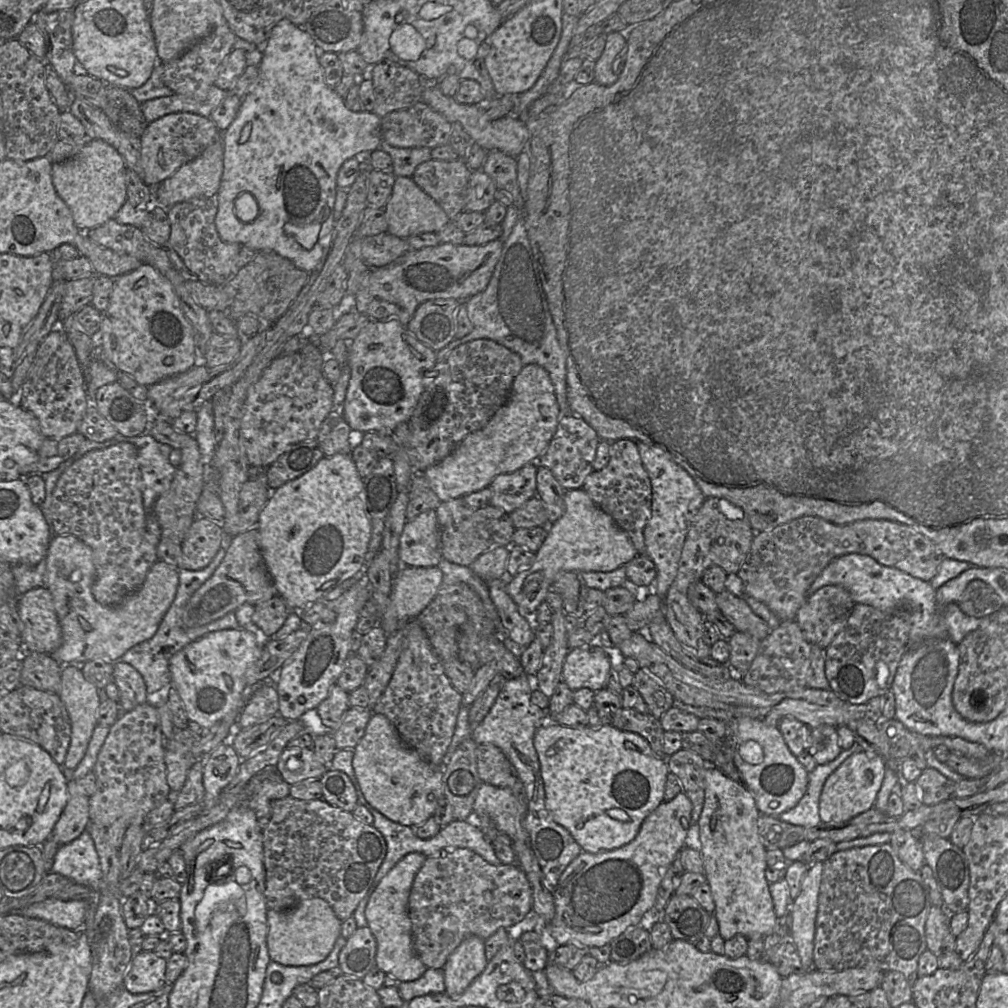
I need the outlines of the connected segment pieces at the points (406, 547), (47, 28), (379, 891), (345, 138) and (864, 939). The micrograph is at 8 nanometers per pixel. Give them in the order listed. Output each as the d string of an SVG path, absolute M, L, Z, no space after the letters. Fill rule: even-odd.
M435 510L425 511L405 524L400 536L399 558L406 566L438 566L443 557Z
M74 9L53 13L39 11L30 21L36 24L42 33L47 49L46 58L66 87L72 82L75 75L74 65L78 62L72 39L74 12Z
M419 852L406 854L381 879L365 907L367 926L376 940L375 965L398 981L416 980L428 969L414 952L408 911L413 880L426 859L427 857Z
M284 19L279 21L269 30L267 47L263 52L261 63L258 66L258 78L253 87L242 98L239 111L230 124L223 132L223 173L219 190L216 194L218 211L215 217L215 226L222 241L227 243L239 243L255 251L274 251L284 258L289 259L297 268L308 273L312 272L320 263L323 256L330 248L335 220L333 208L338 189L336 178L342 164L363 152L373 152L380 148L382 142L381 118L374 112L353 112L347 109L343 98L339 96L335 89L330 88L324 80L323 70L319 63L319 52L313 38L303 29ZM250 122L251 130L248 140L244 143L239 142L241 131ZM242 192L250 192L257 200L259 213L252 222L245 223L240 221L235 214L235 200Z
M889 843L836 851L823 862L813 950L813 961L815 969L825 972L839 972L848 968L864 967L878 969L884 972L897 971L902 973L910 986L913 987L916 979L919 977L917 973L919 957L924 951L927 950L925 922L931 906L932 903L928 886L923 881L920 872L916 872L906 866L899 859Z

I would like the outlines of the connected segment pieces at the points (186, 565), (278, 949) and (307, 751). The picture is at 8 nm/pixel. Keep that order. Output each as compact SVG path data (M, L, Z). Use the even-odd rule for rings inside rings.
M196 516L182 542L179 569L202 570L207 567L226 540L222 525Z
M319 897L302 900L282 911L268 908L267 922L267 948L270 959L285 966L308 966L322 962L340 936L342 924L330 904Z
M286 748L280 755L276 768L289 785L319 780L328 770L312 748ZM291 757L296 758L300 763L300 767L295 771L290 771L286 767L286 762Z

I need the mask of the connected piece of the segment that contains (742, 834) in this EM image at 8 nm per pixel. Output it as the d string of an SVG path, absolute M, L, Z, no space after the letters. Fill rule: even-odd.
M707 766L704 781L705 801L697 823L697 846L703 859L706 883L711 888L715 902L713 914L719 925L719 935L726 941L738 934L765 937L781 933L765 877L768 867L766 849L758 834L760 812L753 796L714 766Z

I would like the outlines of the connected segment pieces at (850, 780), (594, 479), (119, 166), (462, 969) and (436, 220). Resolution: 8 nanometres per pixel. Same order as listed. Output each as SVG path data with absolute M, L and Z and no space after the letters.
M865 751L849 756L826 779L819 798L821 822L846 822L871 809L885 775L885 762L875 753Z
M632 440L610 442L608 464L599 471L593 471L586 478L582 489L627 533L638 554L644 555L644 528L650 517L652 488L636 443Z
M101 139L89 140L73 157L52 164L52 182L83 232L114 219L127 200L126 164L121 154Z
M470 935L449 955L443 967L445 993L461 995L488 964L485 940Z
M398 176L395 178L391 196L384 210L388 224L387 232L402 239L420 233L437 233L450 221L442 207L427 195L411 177Z

